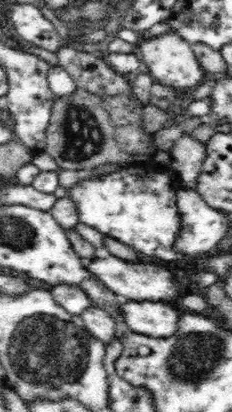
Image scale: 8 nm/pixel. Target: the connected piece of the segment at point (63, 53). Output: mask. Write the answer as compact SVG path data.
M64 44L55 52L58 66L74 80L76 87L102 96L131 93L128 80L117 74L94 54L68 48Z

